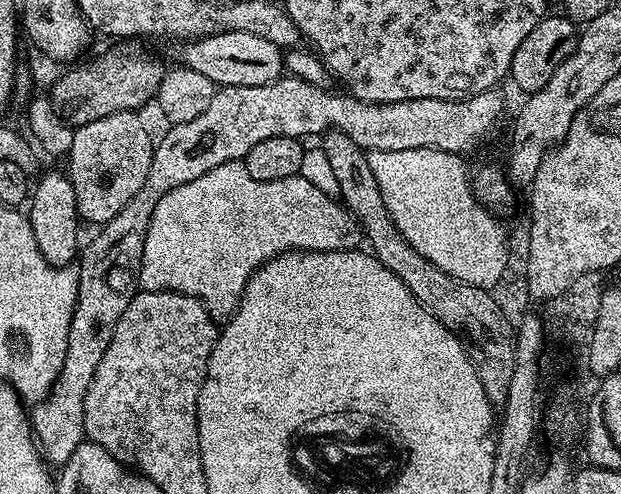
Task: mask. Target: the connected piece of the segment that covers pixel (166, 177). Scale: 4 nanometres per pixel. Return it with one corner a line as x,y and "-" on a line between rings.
285,74
280,79
270,82
266,86
230,86
229,88
217,87
214,98
210,98
210,106
206,106
206,110
202,110
202,114
198,114
198,118
190,118
190,122
182,122
181,124
171,125
167,130
168,133
164,137
155,141
152,149
152,161
150,162
150,174
146,178
146,182
142,186
142,190
138,190
138,194
134,194
134,198
130,198
130,202
126,202
126,206
115,216
109,224
103,225
99,229
100,232
88,245
85,243
82,248
82,255
79,257
81,270
81,281
78,282
77,304
74,306
73,321
70,322
69,345
66,348
66,360
62,363
62,370
56,384
52,388
52,392
44,401
33,403
30,408
30,419
32,421
32,435
36,437
36,442
40,446
41,453
49,465
62,466
70,458
70,454
74,454
74,450
79,444
85,443
84,434
84,403
86,402
86,390
90,390
90,382
94,380
94,370
98,370
98,362
102,362
102,354
106,354
106,346
110,346
110,338
114,326
118,322
118,318
122,318
122,310
126,310
130,306
130,302
138,291
138,281
140,279
140,263
142,262
142,246
146,242
146,230
150,226
150,218
154,214
154,206
158,206
158,202
170,190
174,190
178,186
186,186
186,182
194,182
194,178
202,178
202,174
206,174
210,170
214,170
214,166
222,166
226,162
234,162
235,160
243,161
250,154
250,150
258,145
258,142
266,142
266,138
294,138
300,140
304,136
319,137
327,132
328,129
336,129
344,131
350,138
364,148
366,153
374,151
398,151
407,148
437,148
438,150
453,152
457,154
467,154
472,152
492,131
496,128
496,123
500,120
500,115
504,112
504,100
499,96
499,91
483,92
482,94
474,94
466,100
439,100
438,98
414,98
413,100
403,100
402,102
390,102
389,104
367,104
361,100
356,100
353,96
341,94
339,91
325,90
310,82
303,81
302,78

